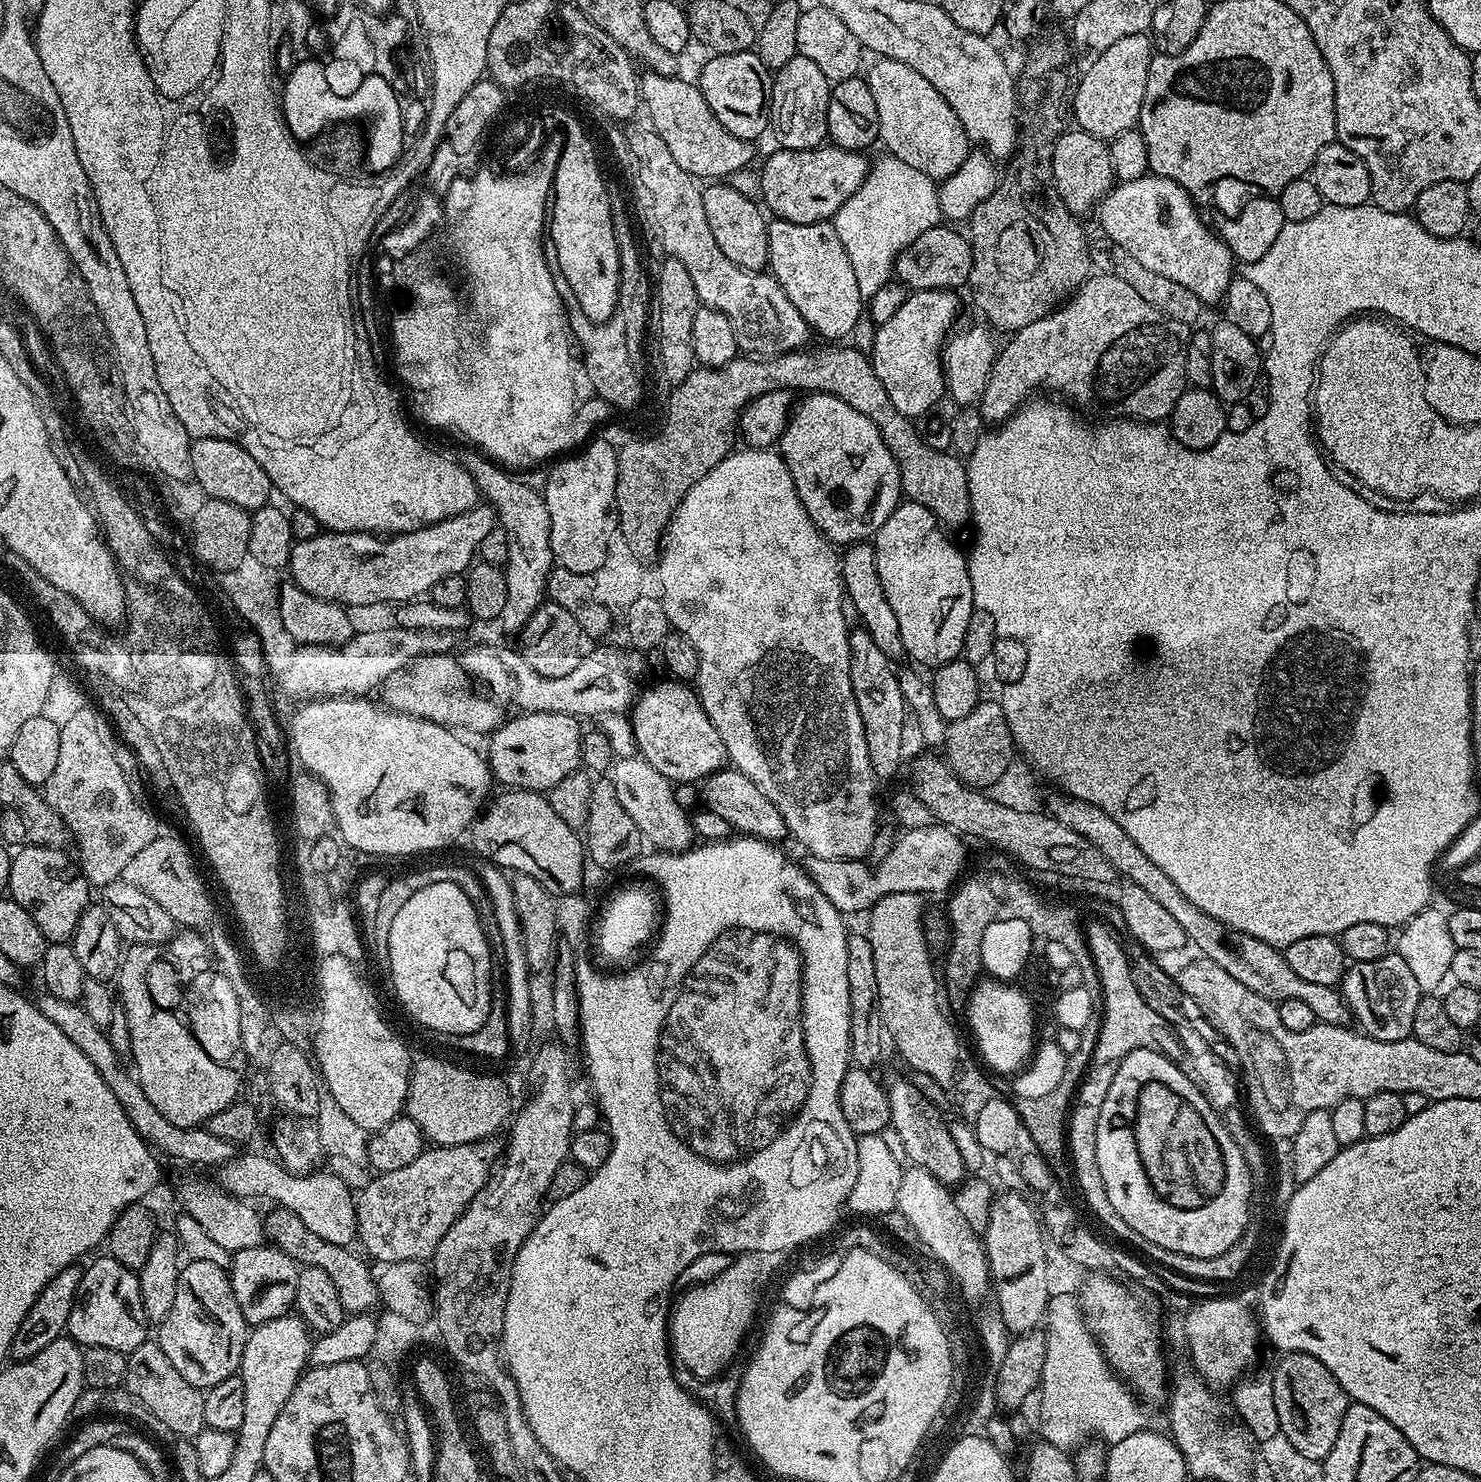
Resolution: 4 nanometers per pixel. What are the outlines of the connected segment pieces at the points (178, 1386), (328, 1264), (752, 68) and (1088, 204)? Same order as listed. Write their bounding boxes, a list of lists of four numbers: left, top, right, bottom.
[[123,1338,206,1438],[265,1208,379,1315],[698,51,773,141],[1052,130,1114,214]]

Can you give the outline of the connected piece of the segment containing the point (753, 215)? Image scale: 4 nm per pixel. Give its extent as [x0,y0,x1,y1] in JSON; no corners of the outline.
[703,182,768,273]

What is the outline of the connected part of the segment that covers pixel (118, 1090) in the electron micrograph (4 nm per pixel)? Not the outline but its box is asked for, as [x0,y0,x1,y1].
[34,991,237,1168]

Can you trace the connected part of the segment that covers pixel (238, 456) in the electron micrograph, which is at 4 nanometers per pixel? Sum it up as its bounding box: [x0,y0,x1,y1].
[190,438,274,513]

